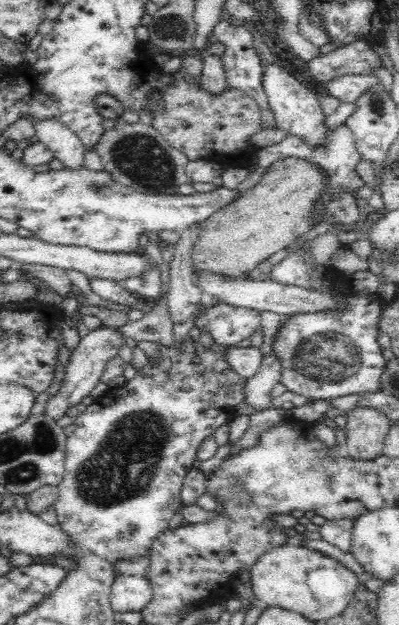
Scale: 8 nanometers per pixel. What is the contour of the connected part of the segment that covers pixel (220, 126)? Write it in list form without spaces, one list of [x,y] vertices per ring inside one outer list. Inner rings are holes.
[[[181,66],[169,75],[172,83],[161,94],[162,111],[152,112],[151,125],[170,146],[184,153],[188,161],[202,158],[220,162],[224,167],[248,167],[247,161],[260,149],[249,139],[264,129],[258,102],[240,88],[230,85],[218,94],[210,94],[198,79],[189,81],[181,73]]]

